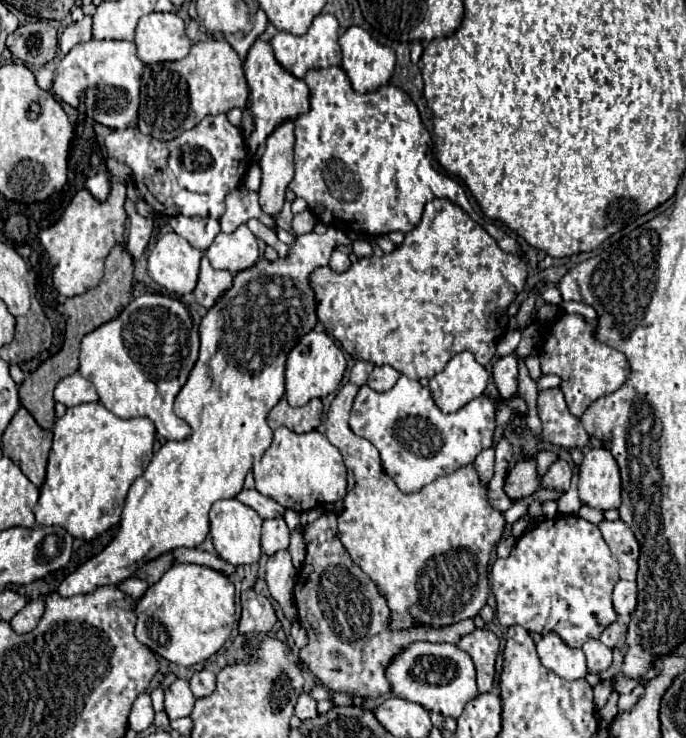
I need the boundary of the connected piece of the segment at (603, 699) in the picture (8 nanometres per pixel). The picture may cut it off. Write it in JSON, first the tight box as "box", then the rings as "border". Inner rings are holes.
{"box":[593,679,611,711],"border":[[[607,679],[603,685],[597,685],[595,689],[593,689],[593,701],[595,710],[598,711],[607,703],[611,693],[611,681]],[[597,701],[601,703],[601,705],[597,705]]]}

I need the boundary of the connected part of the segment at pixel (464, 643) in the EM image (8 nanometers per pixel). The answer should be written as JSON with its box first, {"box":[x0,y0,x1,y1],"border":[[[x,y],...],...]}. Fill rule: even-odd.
{"box":[457,629,499,693],"border":[[[475,629],[473,633],[461,637],[457,647],[467,651],[475,663],[479,693],[491,691],[493,679],[495,679],[495,659],[499,653],[497,635],[491,633],[489,629]]]}

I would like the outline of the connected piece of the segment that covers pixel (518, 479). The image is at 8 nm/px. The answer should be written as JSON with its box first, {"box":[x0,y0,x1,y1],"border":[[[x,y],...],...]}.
{"box":[503,459,539,501],"border":[[[535,459],[519,461],[511,469],[511,473],[505,477],[505,485],[503,485],[503,491],[513,501],[529,497],[537,489],[539,489],[539,479],[537,479],[537,469],[535,469]]]}

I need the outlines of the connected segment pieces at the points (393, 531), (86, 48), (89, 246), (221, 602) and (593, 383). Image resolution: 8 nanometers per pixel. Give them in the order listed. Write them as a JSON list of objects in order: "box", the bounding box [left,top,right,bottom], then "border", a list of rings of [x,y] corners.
[{"box":[327,383,505,629],"border":[[[347,383],[337,397],[333,399],[327,413],[327,439],[341,451],[345,465],[355,475],[355,487],[345,497],[343,513],[339,515],[337,537],[357,563],[375,583],[381,597],[387,599],[391,617],[387,629],[411,629],[411,627],[449,627],[463,619],[473,619],[487,605],[489,585],[487,585],[487,563],[491,549],[499,543],[505,519],[503,513],[493,509],[487,501],[487,489],[481,487],[481,481],[473,465],[465,465],[451,475],[439,477],[419,493],[405,495],[381,469],[377,449],[363,437],[357,437],[349,429],[349,413],[353,401],[359,393],[359,385]]]},{"box":[53,41,145,129],"border":[[[87,41],[83,45],[75,45],[61,63],[57,65],[57,77],[53,83],[53,93],[67,105],[75,107],[77,111],[85,109],[85,115],[93,121],[109,127],[109,129],[127,129],[137,121],[139,109],[139,87],[145,63],[137,57],[137,47],[133,41]]]},{"box":[41,183,127,300],"border":[[[113,183],[111,195],[107,201],[97,201],[87,189],[81,189],[71,203],[67,205],[63,217],[41,231],[41,245],[49,255],[49,263],[53,267],[53,285],[57,289],[60,300],[77,297],[99,285],[103,277],[103,261],[115,245],[125,243],[125,223],[127,213],[123,209],[125,203],[125,185]]]},{"box":[137,565,235,667],"border":[[[173,565],[137,603],[137,639],[153,653],[183,667],[215,655],[235,625],[235,589],[227,575],[201,565]]]},{"box":[539,313,631,417],"border":[[[561,313],[559,319],[555,319],[555,323],[543,335],[543,343],[539,345],[539,359],[543,373],[561,377],[559,389],[563,391],[567,407],[575,417],[581,417],[585,409],[597,399],[619,389],[631,371],[627,357],[617,349],[601,343],[595,337],[595,327],[579,313]]]}]

